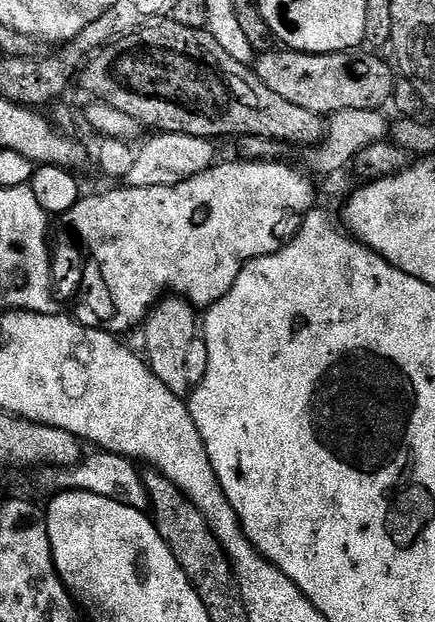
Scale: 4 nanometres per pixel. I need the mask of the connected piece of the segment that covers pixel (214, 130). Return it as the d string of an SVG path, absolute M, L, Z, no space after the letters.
M173 18L155 22L149 28L141 28L139 32L117 40L109 48L103 48L85 65L80 84L81 80L83 86L94 95L91 97L120 110L120 114L128 114L128 118L136 118L143 129L155 128L155 133L158 134L175 132L212 141L217 141L218 136L258 136L282 146L313 146L325 137L328 127L327 117L312 110L304 110L304 106L287 102L285 98L280 98L280 94L272 94L272 90L268 90L268 86L260 82L253 67L236 62L236 58L227 54L209 32L180 26Z

